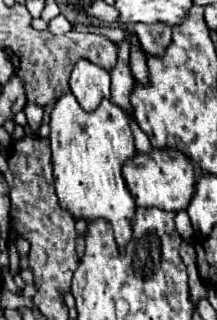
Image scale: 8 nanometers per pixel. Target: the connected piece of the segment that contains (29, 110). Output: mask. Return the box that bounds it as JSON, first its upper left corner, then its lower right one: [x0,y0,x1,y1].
[25,103,43,131]

